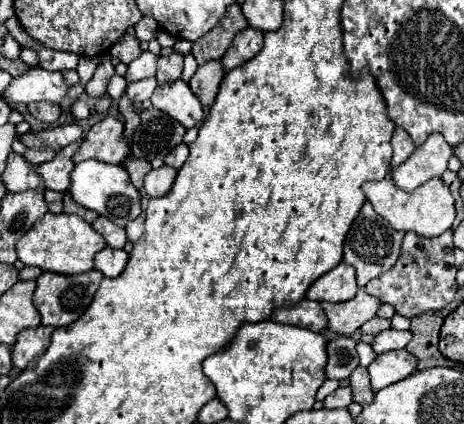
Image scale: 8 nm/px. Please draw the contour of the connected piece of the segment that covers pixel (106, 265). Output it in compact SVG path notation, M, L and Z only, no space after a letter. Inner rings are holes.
M106 246L100 254L96 254L94 268L102 272L106 278L116 278L126 268L126 262L128 254L124 250L112 250L110 246Z

